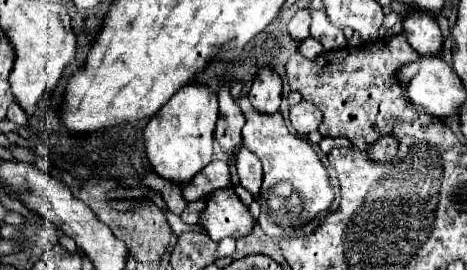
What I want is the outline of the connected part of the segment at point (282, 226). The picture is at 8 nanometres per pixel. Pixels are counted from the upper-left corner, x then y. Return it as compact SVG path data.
M242 98L240 110L246 118L246 124L242 128L244 146L250 148L264 166L264 182L260 190L260 228L272 236L272 238L288 238L294 230L306 226L322 212L328 212L334 202L334 190L328 180L328 172L318 158L312 144L292 134L284 122L284 116L280 112L276 114L260 114L252 108L248 98Z

